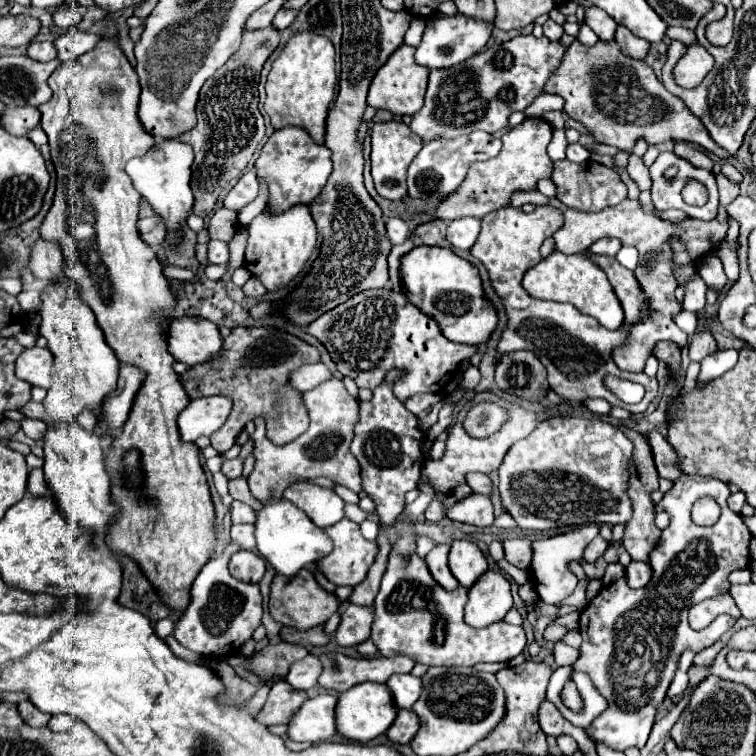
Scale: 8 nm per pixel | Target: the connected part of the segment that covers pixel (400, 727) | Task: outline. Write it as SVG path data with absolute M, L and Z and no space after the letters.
M399 710L395 722L387 730L387 736L389 736L391 742L407 744L415 736L417 730L419 730L419 718L415 716L415 712L411 712L411 710Z

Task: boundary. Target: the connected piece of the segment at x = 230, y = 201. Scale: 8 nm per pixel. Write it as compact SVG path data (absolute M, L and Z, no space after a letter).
M249 170L233 188L231 192L223 198L223 206L229 210L239 212L243 206L247 206L251 200L257 198L259 192L259 184L257 184L257 176L253 170Z

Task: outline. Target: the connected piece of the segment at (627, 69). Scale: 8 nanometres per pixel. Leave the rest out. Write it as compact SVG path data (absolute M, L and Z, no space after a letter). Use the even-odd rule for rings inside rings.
M573 40L557 70L547 80L545 92L557 94L565 100L563 110L587 128L595 144L607 144L631 152L637 140L645 140L647 144L679 140L693 142L719 158L729 158L729 154L707 136L701 120L689 116L687 106L665 90L653 70L645 62L639 64L639 60L627 60L615 42L585 46L579 40ZM613 116L627 116L627 122L617 122Z

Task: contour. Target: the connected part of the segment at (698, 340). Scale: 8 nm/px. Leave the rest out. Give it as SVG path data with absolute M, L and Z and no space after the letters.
M707 332L707 334L695 334L689 342L689 358L695 362L701 362L707 354L717 352L717 342L715 338Z

